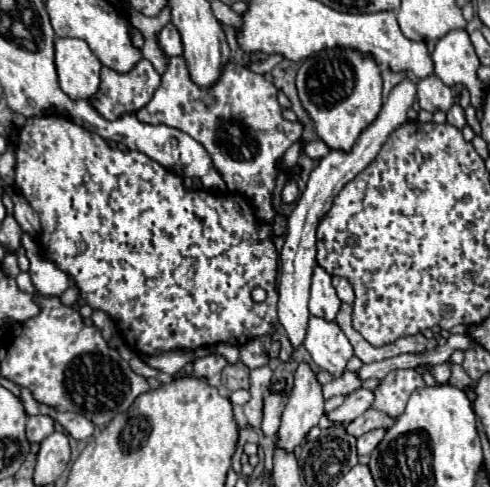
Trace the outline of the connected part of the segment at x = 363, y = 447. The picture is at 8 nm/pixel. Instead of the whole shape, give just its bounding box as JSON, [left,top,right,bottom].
[358,429,386,455]

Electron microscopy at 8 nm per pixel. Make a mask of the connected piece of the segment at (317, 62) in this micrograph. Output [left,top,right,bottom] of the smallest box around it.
[296,49,382,149]

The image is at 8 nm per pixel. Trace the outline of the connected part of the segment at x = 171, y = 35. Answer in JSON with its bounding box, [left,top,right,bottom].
[158,23,182,57]

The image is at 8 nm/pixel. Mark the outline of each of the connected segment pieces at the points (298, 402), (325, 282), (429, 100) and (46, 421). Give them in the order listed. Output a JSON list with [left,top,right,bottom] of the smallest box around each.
[[278,361,324,451],[310,267,342,321],[418,75,454,113],[26,415,54,441]]

